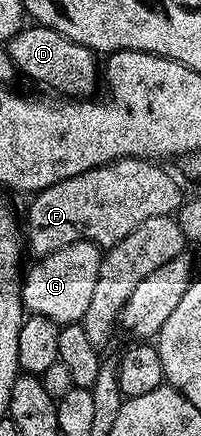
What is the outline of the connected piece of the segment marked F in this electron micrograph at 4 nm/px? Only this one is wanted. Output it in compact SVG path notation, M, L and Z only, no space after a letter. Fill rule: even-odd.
M117 159L37 192L26 211L26 223L24 219L24 243L29 254L31 251L34 257L41 257L56 253L56 249L64 249L64 245L72 245L76 241L88 241L109 249L124 241L124 237L128 237L132 229L144 225L144 221L161 215L174 215L184 202L184 194L177 181L162 167L165 166L148 159Z

